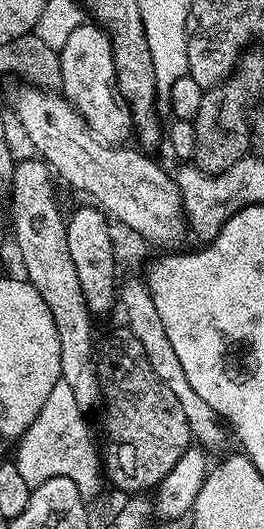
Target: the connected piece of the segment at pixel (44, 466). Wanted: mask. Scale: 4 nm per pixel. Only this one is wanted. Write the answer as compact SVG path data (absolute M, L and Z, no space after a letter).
M64 383L52 387L52 395L48 395L48 403L40 409L40 415L28 427L24 436L18 438L16 448L18 457L16 464L20 475L24 475L24 483L32 487L40 483L48 483L48 479L67 477L76 483L76 487L84 495L91 495L98 489L98 473L100 477L100 453L94 450L94 441L90 438L90 427L86 423L87 414L76 403L72 395L72 387Z

